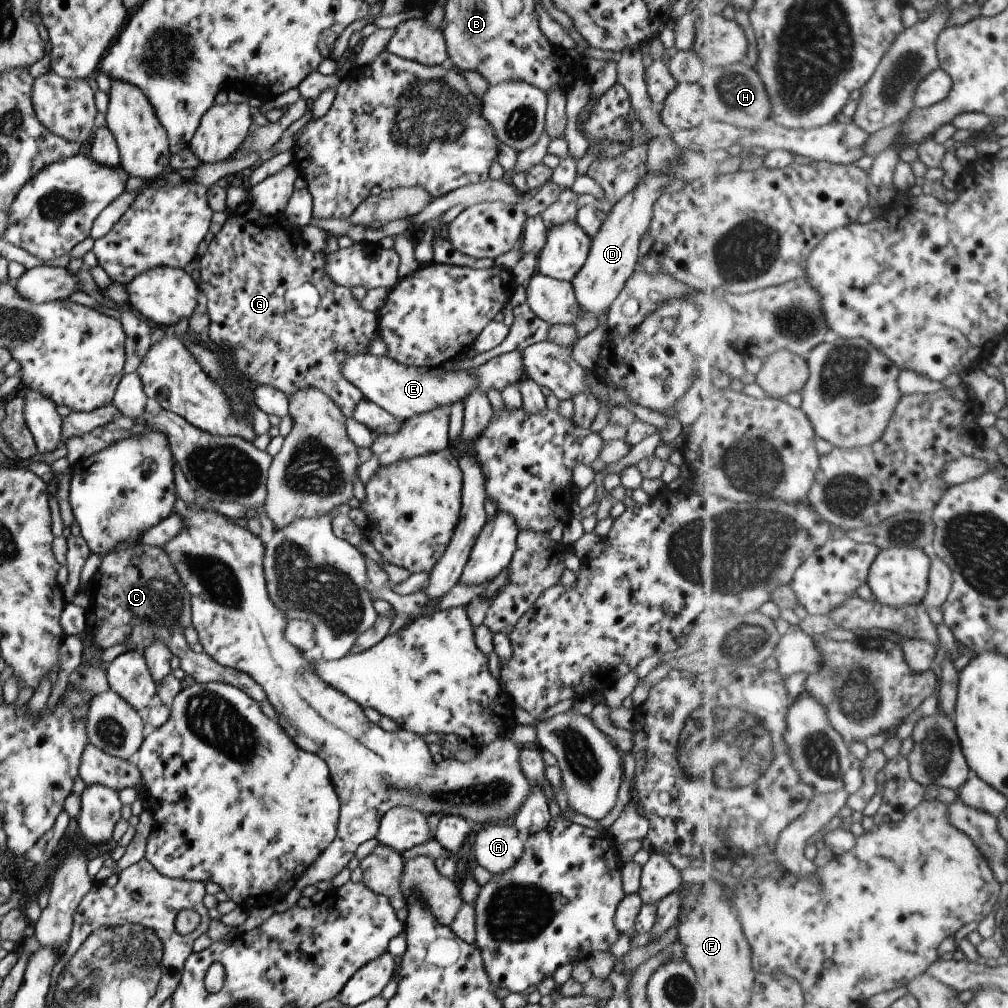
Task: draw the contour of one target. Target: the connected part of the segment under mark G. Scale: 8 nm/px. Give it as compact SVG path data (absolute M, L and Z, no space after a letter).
M253 207L236 208L234 212L230 213L226 222L222 226L221 230L215 234L214 239L208 243L208 250L206 254L200 257L201 267L199 268L199 288L202 291L202 297L206 300L205 304L208 309L208 316L210 324L208 324L208 336L214 342L214 344L220 344L222 348L228 348L232 352L232 358L236 362L236 368L242 373L244 378L250 379L253 388L257 386L272 386L276 390L283 392L287 397L296 394L298 390L304 390L304 388L317 388L321 390L334 402L334 404L345 414L346 418L353 418L354 410L356 406L362 402L364 394L360 392L354 386L350 384L344 376L342 376L342 362L348 358L348 356L354 356L354 354L368 353L368 346L373 340L379 338L378 333L378 320L377 313L370 312L360 306L360 302L354 299L350 288L344 286L336 286L332 282L330 276L326 276L324 272L324 266L326 266L326 254L323 252L312 252L306 246L296 246L292 242L292 236L290 232L274 226L274 224L268 224L266 222L266 216L258 216L258 218L252 218L250 214L264 214L259 212Z

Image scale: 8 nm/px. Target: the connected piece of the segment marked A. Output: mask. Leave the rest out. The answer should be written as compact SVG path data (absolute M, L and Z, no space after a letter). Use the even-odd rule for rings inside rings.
M496 824L485 826L473 834L476 862L492 874L504 874L524 854L524 844L515 826Z

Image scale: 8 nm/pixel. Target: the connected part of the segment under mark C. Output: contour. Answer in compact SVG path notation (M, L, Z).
M138 541L108 553L96 574L86 583L83 593L89 600L85 609L86 630L100 649L126 644L129 649L143 651L152 642L162 640L166 648L180 658L182 670L195 682L226 682L240 688L258 703L267 699L263 688L249 674L222 666L208 654L190 649L191 645L184 639L184 630L192 626L192 596L184 588L184 582L163 546Z

